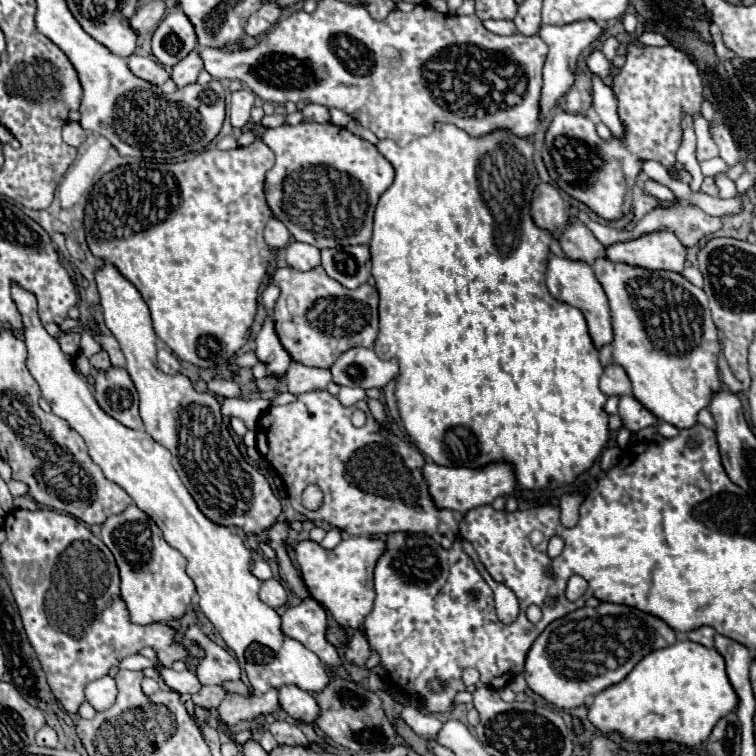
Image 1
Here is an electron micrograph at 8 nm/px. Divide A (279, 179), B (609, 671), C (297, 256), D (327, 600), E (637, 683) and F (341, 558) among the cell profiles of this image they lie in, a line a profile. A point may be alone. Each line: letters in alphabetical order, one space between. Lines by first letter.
A
B
C
D F
E

